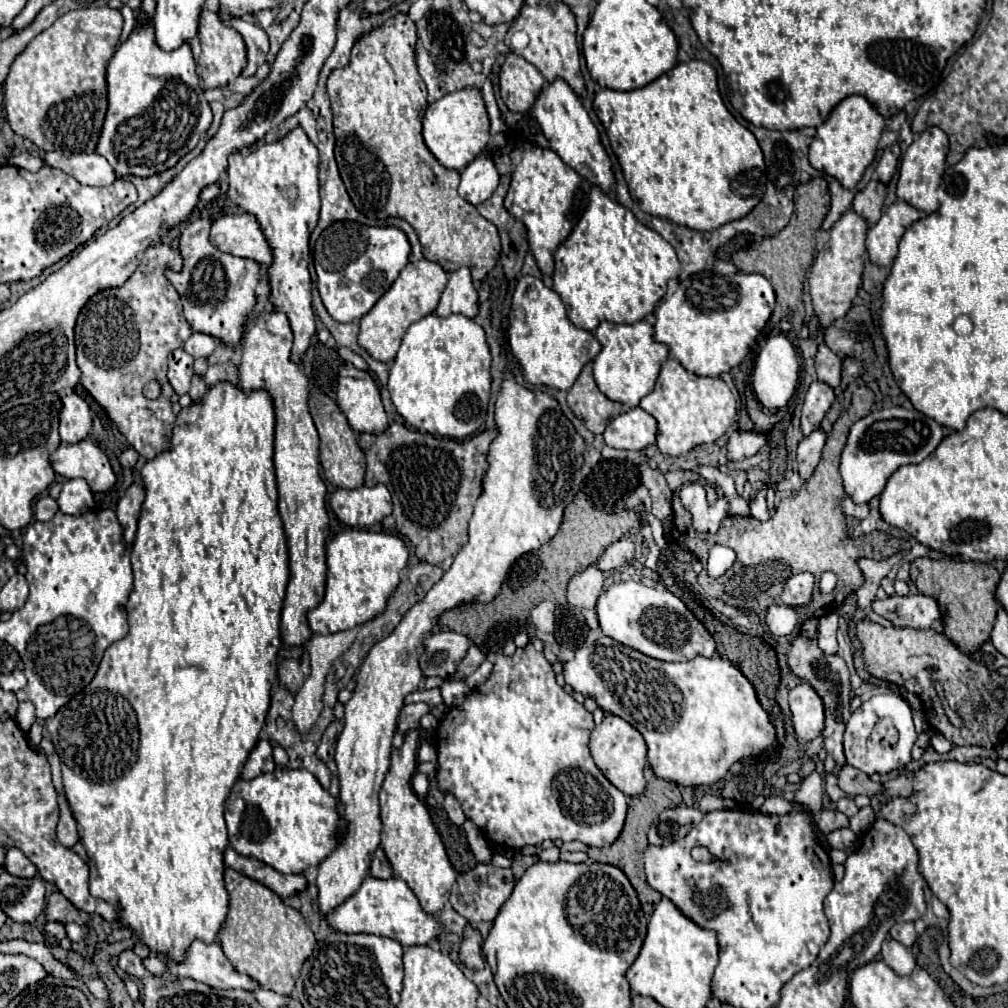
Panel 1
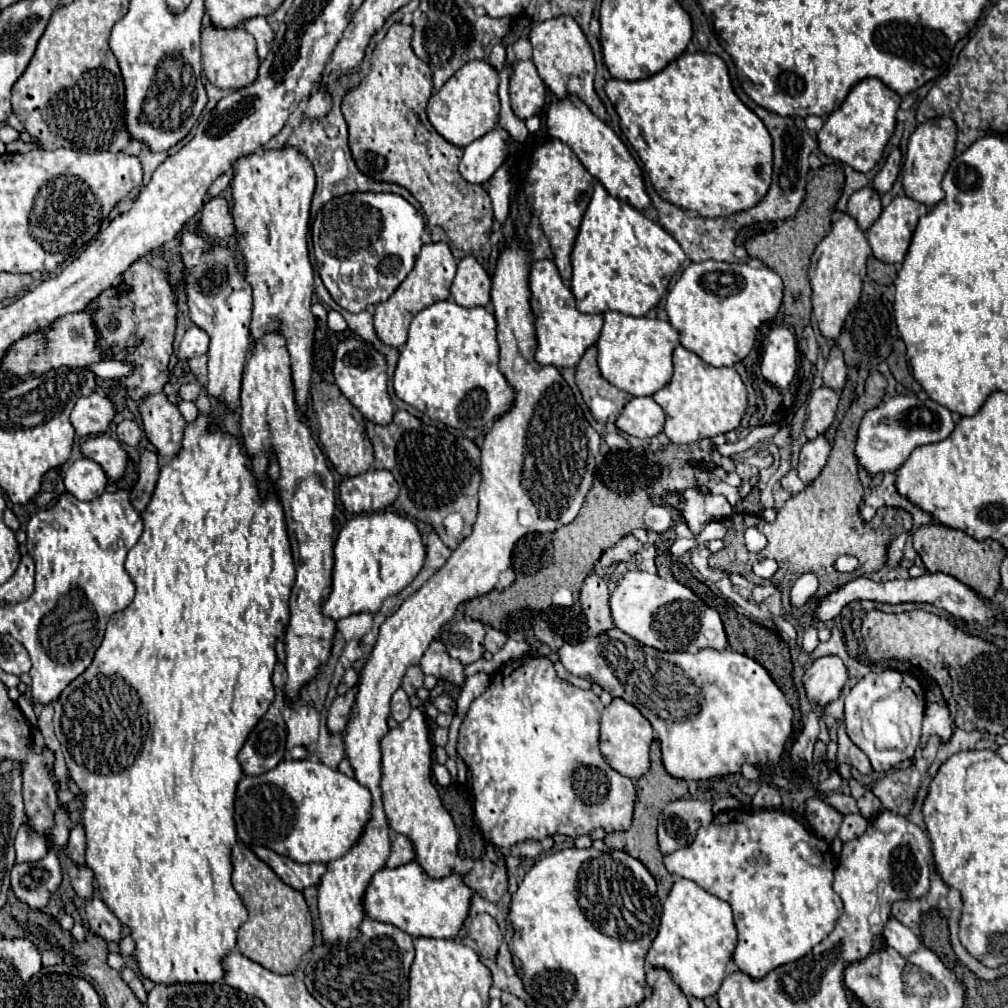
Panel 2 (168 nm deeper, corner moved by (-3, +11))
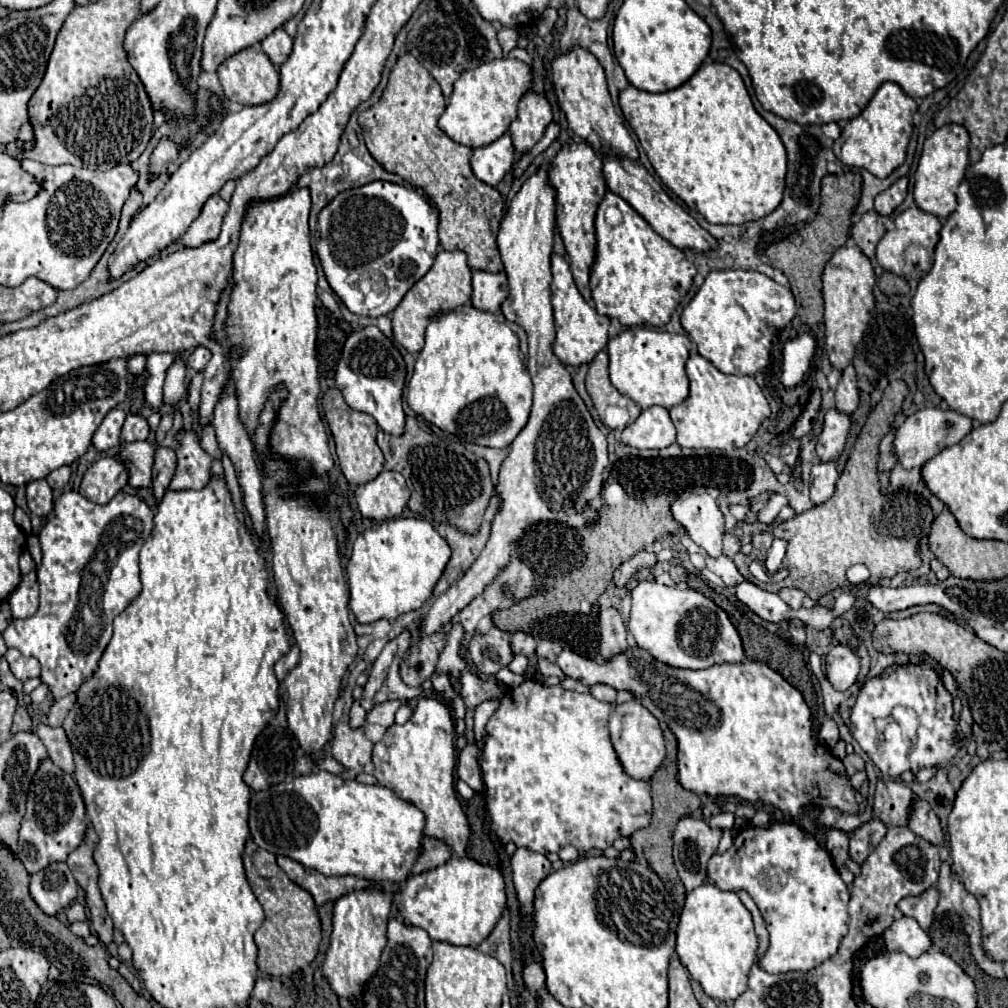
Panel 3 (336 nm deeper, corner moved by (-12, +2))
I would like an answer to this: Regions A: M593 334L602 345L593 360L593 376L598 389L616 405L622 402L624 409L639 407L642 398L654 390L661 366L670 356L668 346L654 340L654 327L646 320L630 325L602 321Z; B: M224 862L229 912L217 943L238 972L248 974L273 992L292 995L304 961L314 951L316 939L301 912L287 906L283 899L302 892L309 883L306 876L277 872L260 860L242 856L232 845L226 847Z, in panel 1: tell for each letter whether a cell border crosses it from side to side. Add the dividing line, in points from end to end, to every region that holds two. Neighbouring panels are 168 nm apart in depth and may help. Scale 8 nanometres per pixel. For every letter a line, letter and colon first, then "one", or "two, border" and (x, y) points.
A: one
B: two, border (225, 867), (232, 867), (256, 879), (283, 898)

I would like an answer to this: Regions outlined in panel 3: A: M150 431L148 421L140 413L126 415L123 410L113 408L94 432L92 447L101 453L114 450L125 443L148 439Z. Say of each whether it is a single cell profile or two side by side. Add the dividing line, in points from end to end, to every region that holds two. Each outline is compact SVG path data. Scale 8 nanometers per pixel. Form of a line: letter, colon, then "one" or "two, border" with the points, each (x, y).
A: two, border (127, 415), (121, 425), (120, 440), (122, 443)

